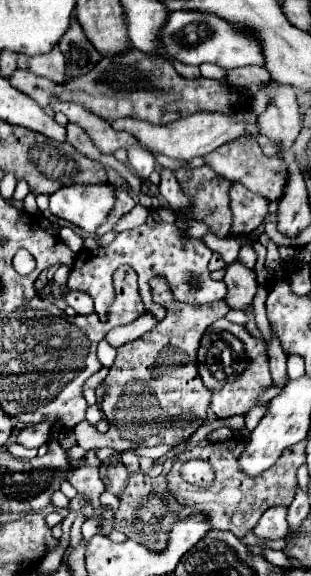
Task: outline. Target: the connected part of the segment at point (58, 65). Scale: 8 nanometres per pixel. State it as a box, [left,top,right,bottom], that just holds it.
[18,46,66,82]

